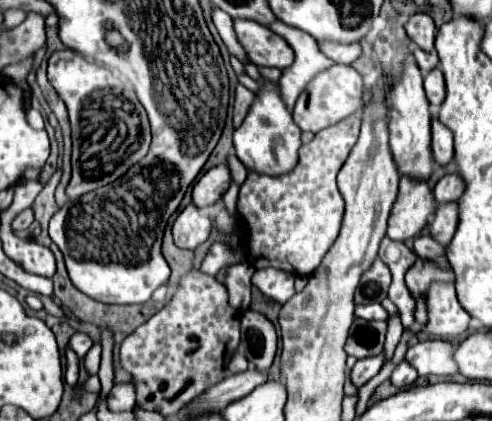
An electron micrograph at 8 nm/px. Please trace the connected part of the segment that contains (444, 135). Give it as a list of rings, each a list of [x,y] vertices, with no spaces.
[[[437,119],[431,123],[431,151],[435,165],[445,167],[453,159],[453,135],[447,127],[443,127]]]

